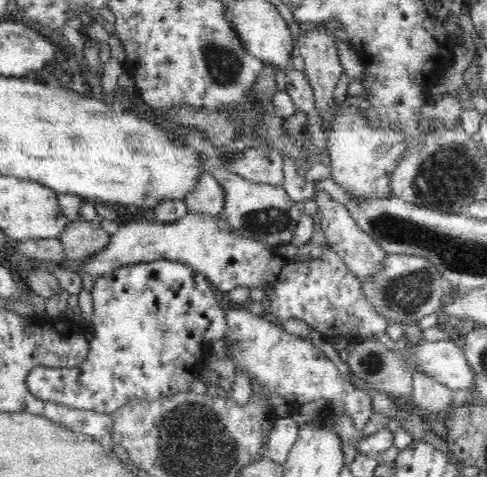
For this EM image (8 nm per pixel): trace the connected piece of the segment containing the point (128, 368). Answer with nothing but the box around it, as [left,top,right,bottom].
[27,260,228,415]

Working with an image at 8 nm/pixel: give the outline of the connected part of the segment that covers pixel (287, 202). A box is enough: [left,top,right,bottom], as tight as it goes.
[200,158,309,246]

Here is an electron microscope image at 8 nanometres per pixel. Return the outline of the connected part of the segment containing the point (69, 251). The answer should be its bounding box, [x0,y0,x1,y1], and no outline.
[58,218,110,260]

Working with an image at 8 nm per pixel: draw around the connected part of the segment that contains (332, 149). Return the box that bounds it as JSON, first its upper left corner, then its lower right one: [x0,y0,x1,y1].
[326,105,407,203]

